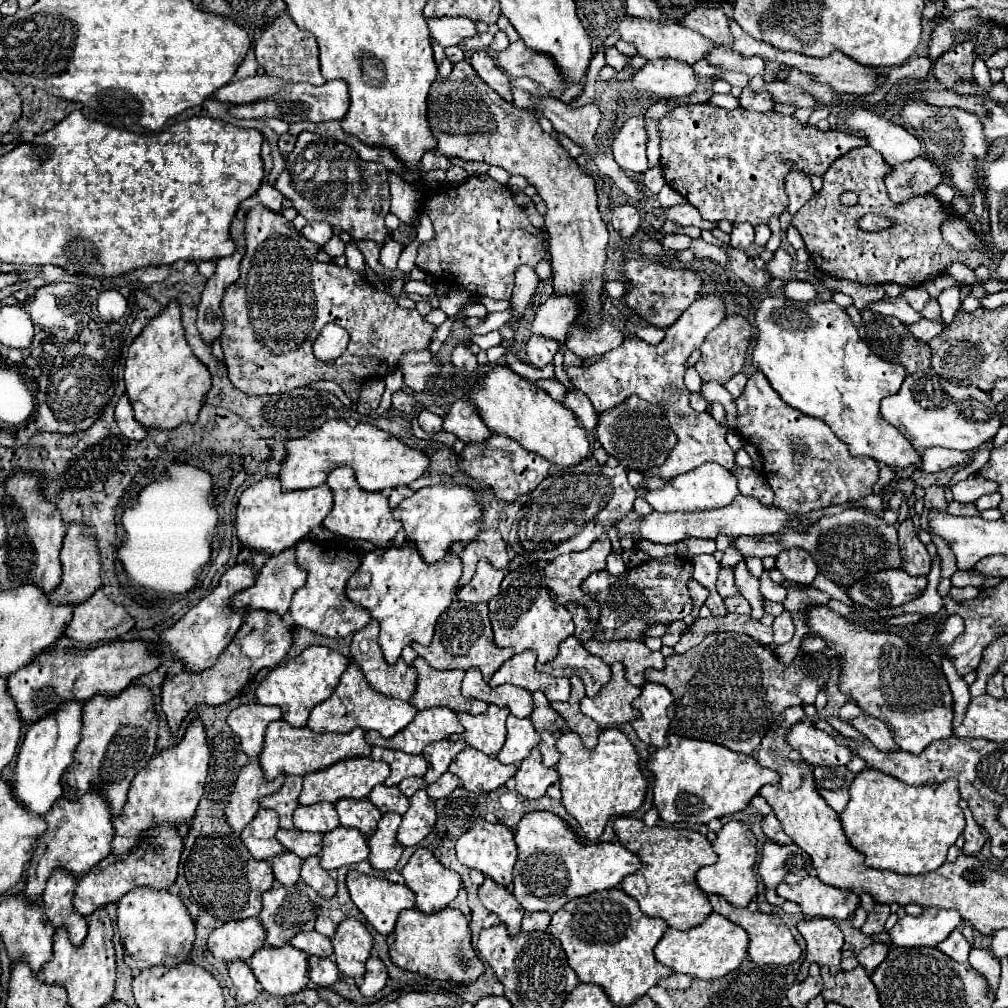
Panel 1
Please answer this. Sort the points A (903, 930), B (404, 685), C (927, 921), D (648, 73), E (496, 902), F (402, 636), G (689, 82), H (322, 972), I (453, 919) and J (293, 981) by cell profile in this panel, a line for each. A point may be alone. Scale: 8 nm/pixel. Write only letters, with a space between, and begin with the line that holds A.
A C
B
D G
E
F
H
I
J

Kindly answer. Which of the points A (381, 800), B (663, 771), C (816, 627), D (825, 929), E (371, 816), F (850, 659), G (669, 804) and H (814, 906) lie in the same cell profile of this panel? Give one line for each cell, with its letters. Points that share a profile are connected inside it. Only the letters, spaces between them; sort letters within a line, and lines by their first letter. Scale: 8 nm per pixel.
A
B G
C F
D
E
H

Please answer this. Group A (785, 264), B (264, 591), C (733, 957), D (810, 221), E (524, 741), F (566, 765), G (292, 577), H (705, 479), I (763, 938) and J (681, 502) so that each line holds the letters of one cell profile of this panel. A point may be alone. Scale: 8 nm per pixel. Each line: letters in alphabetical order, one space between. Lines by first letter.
A
B G
C
D
E
F
H J
I

